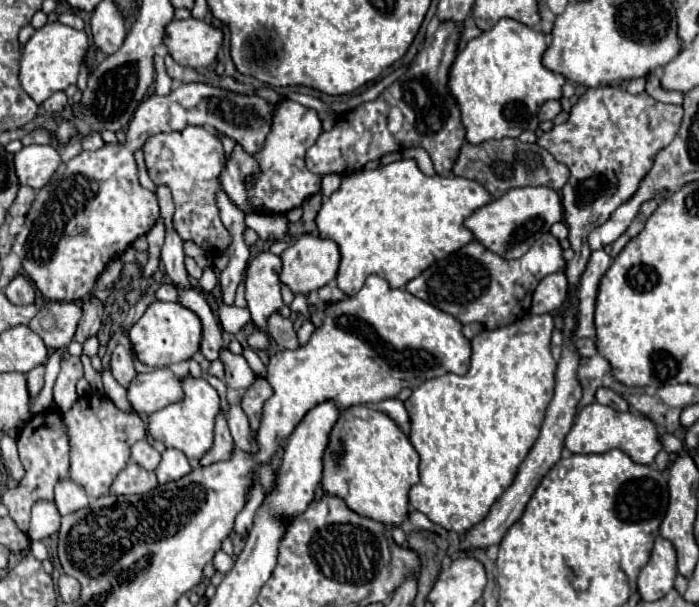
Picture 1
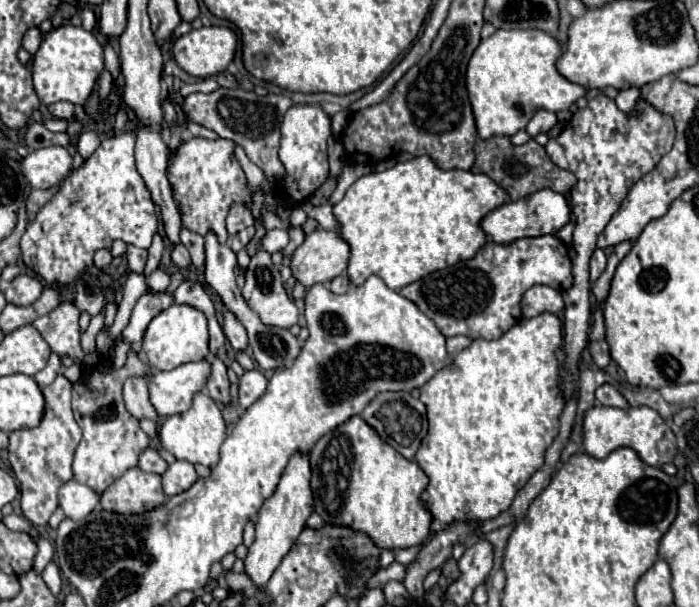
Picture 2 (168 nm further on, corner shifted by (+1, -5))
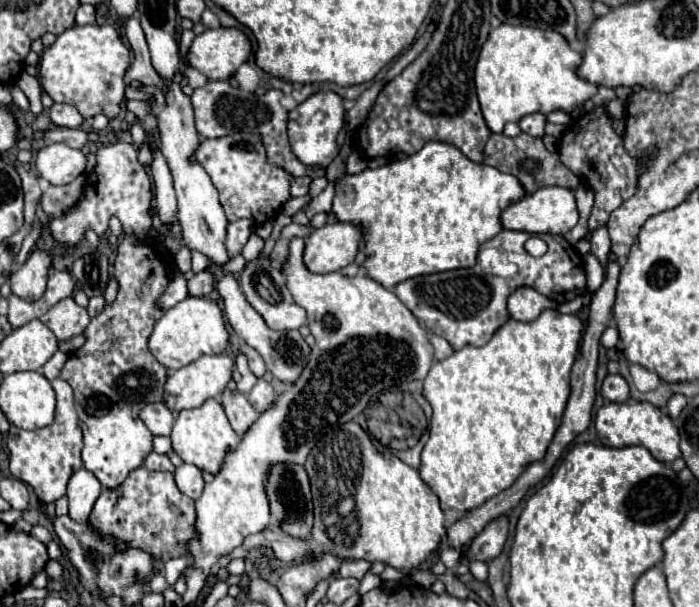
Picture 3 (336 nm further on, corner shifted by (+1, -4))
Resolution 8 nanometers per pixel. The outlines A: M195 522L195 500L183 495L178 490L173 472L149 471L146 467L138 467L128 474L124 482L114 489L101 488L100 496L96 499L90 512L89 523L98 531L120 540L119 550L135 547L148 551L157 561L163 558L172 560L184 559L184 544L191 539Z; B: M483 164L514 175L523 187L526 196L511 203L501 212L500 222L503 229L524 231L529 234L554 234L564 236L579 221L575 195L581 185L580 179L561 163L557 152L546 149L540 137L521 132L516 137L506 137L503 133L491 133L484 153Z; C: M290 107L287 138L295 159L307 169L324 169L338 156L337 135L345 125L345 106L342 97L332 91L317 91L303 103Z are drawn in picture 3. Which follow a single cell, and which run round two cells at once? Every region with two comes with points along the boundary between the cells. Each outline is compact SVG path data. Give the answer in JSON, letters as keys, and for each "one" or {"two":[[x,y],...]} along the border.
{"A":"one","B":{"two":[[572,191],[564,186],[546,185],[541,186],[531,194],[526,194]]},"C":"one"}

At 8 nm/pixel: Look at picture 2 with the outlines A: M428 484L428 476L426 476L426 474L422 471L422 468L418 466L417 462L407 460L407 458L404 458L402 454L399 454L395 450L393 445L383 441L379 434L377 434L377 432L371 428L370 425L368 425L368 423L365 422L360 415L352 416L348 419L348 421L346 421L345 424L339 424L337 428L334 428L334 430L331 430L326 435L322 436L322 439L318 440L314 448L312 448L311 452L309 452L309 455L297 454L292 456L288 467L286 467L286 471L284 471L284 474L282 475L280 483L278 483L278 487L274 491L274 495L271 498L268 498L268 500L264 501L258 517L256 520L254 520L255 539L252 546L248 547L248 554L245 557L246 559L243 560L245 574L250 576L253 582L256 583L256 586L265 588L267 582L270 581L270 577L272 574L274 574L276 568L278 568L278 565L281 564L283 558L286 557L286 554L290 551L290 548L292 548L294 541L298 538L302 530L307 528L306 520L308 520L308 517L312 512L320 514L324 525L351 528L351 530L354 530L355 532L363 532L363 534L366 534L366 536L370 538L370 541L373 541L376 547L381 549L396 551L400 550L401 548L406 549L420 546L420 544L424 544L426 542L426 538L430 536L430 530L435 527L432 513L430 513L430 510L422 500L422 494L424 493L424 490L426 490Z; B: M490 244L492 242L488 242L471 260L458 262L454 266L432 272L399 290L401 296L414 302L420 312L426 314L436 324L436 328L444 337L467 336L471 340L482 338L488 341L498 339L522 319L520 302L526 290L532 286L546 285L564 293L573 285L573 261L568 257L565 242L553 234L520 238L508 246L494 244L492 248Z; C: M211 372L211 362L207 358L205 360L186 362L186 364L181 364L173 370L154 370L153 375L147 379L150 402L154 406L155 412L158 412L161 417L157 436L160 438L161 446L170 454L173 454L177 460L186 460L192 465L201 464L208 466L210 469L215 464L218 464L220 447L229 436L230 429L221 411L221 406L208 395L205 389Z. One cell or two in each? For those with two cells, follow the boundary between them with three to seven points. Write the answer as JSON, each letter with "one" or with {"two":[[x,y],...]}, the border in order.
{"A":{"two":[[309,455],[309,485],[313,511]]},"B":"one","C":{"two":[[205,390],[199,391],[192,398],[188,409],[161,419]]}}

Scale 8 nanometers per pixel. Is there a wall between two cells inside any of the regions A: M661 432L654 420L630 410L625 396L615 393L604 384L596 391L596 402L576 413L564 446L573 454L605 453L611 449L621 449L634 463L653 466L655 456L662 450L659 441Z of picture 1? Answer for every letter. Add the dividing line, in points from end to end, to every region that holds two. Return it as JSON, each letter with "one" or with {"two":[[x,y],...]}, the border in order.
{"A":{"two":[[596,402],[606,404],[619,411],[630,410]]}}

